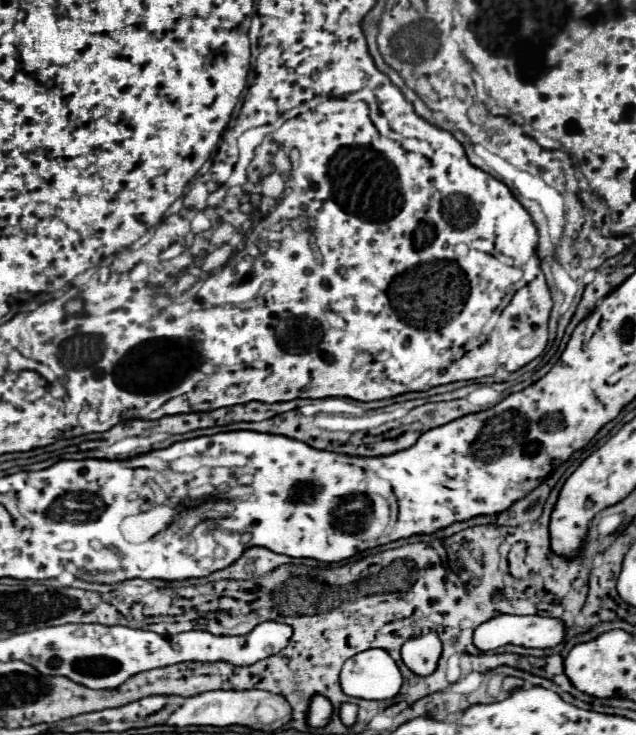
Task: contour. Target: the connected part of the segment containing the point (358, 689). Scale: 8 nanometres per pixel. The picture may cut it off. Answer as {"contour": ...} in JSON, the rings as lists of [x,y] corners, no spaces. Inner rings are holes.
{"contour":[[[369,649],[344,663],[340,685],[348,697],[380,701],[398,695],[402,675],[394,659],[384,649]]]}

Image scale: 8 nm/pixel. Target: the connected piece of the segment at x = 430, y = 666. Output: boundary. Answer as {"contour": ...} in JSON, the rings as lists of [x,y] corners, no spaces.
{"contour":[[[432,631],[428,635],[420,635],[416,639],[406,641],[402,647],[402,661],[420,677],[432,675],[436,671],[440,655],[442,645],[438,641],[438,635]]]}

